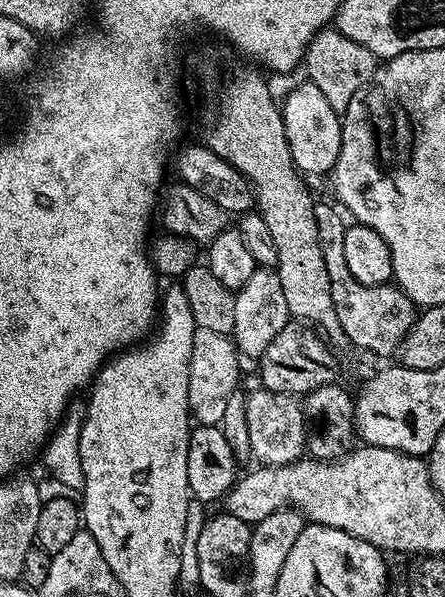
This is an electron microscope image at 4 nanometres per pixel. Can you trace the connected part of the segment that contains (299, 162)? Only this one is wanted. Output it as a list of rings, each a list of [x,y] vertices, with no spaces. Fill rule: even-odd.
[[[310,82],[299,85],[292,92],[287,92],[281,100],[281,111],[285,122],[285,138],[289,142],[291,157],[300,173],[326,177],[341,154],[343,141],[343,121],[340,113],[329,106],[328,100]]]

